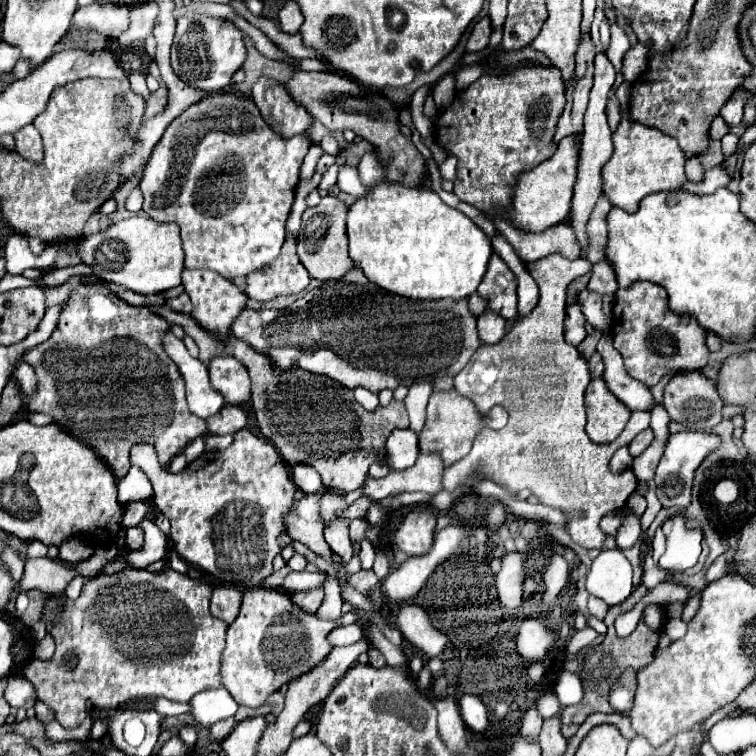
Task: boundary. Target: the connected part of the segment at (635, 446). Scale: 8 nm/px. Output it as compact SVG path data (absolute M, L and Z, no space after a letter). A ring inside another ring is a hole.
M648 428L648 430L644 430L642 432L642 436L636 436L634 440L632 440L632 444L630 444L630 454L636 458L636 456L640 456L650 444L652 444L652 440L654 440L654 434L652 434L652 430Z

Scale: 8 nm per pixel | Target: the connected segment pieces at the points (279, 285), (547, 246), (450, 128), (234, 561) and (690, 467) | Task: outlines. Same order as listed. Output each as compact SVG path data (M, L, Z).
M286 236L280 256L276 256L272 264L266 264L264 268L248 274L246 294L252 300L268 302L278 296L300 294L308 284L310 276L296 256L296 240Z
M502 218L494 222L498 232L514 246L516 254L522 260L540 260L544 256L550 256L552 252L560 252L562 256L568 256L568 260L574 260L580 256L580 246L576 244L576 236L572 236L572 228L568 224L556 224L540 234L530 234L524 230L518 230L504 222Z
M520 66L512 68L504 76L484 74L466 90L458 92L454 102L440 110L440 116L434 124L436 142L444 146L450 154L458 158L456 168L456 196L478 210L488 210L492 206L502 208L508 204L508 194L512 182L526 170L548 160L556 152L554 132L556 120L564 110L564 82L560 70L554 66Z
M242 428L226 450L204 452L178 474L150 472L150 464L158 464L154 456L152 445L136 444L130 462L150 478L154 504L170 518L170 536L178 556L228 586L260 586L272 574L272 560L282 552L278 536L286 532L284 516L292 510L298 490L276 446Z
M678 432L678 434L670 436L668 446L664 450L664 456L662 456L658 470L656 470L656 478L654 478L656 494L658 494L658 500L662 502L664 508L670 508L670 506L686 508L690 504L690 488L692 488L694 470L718 446L720 446L720 438L714 434L706 434L706 432Z

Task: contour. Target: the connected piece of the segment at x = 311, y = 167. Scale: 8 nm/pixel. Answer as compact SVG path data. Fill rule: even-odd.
M312 144L300 168L300 179L310 179L315 173L319 158L324 154L319 144Z

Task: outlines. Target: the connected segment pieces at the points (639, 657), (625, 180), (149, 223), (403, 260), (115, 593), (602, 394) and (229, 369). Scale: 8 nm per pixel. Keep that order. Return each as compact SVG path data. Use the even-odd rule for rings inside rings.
M638 586L630 596L628 600L624 600L622 604L616 604L608 610L608 616L606 616L606 626L608 626L608 634L604 638L604 642L596 648L590 648L584 656L584 664L582 664L582 672L578 674L580 680L582 680L582 688L584 688L584 696L582 700L576 704L576 706L566 706L560 720L562 720L562 734L564 738L572 738L578 730L578 726L586 720L588 714L592 712L604 712L604 714L610 714L610 712L616 712L610 702L608 702L608 692L612 688L612 684L620 678L620 674L626 670L626 668L644 668L646 664L652 662L652 656L656 652L656 644L658 644L658 632L650 630L644 622L638 624L638 628L628 636L628 638L618 638L616 636L616 630L614 630L614 620L632 610L636 606L638 600L642 600L646 596L646 588L644 586Z
M624 82L616 90L618 100L622 104L622 122L612 136L614 156L602 168L602 194L610 200L612 206L618 206L624 212L632 214L636 212L644 196L654 194L654 192L672 192L672 190L678 190L686 182L686 174L684 174L686 156L680 150L678 142L672 140L672 136L666 136L656 128L634 124L628 120L628 100L630 100L628 88L630 84Z
M144 214L126 218L122 222L112 224L106 232L98 232L98 234L88 236L78 248L76 246L56 246L54 252L58 252L60 248L76 250L82 256L84 264L88 264L100 278L122 284L122 286L126 286L138 294L146 294L146 296L148 294L160 294L160 292L166 292L166 290L170 290L182 282L184 252L182 252L182 244L180 244L180 228L172 222L156 222Z
M378 184L368 196L358 198L348 208L348 240L350 258L362 268L366 278L376 286L398 296L414 300L462 300L476 292L486 274L492 254L490 238L460 210L444 204L440 196L428 188L406 188L402 184Z
M170 568L162 570L162 572L148 572L148 570L122 570L122 574L100 574L92 580L88 580L84 586L82 586L82 594L78 600L74 602L68 602L66 608L64 608L64 616L60 618L60 624L54 624L50 634L54 636L56 640L56 652L50 660L32 660L24 670L22 674L34 684L36 688L36 694L38 698L54 712L56 720L64 726L64 728L74 728L78 726L80 722L89 715L86 710L86 702L90 701L92 708L106 714L114 708L118 708L120 704L126 704L128 700L134 700L134 698L150 698L150 696L162 696L162 698L168 698L168 700L176 700L176 702L188 702L194 694L202 692L202 690L208 690L208 688L218 688L222 684L220 680L220 656L222 656L222 650L224 650L224 638L226 638L226 630L228 630L228 624L224 624L222 620L214 618L210 614L210 596L212 596L212 588L206 584L206 582L198 582L194 578L188 578L184 574L178 574ZM188 608L188 616L192 616L192 644L188 644L188 652L182 650L182 644L184 644L184 610Z
M594 378L586 388L586 432L596 444L610 444L620 436L630 420L630 410L612 396L602 378Z
M232 354L212 358L208 372L212 388L224 396L226 404L242 404L250 398L250 378L246 366L240 364Z

